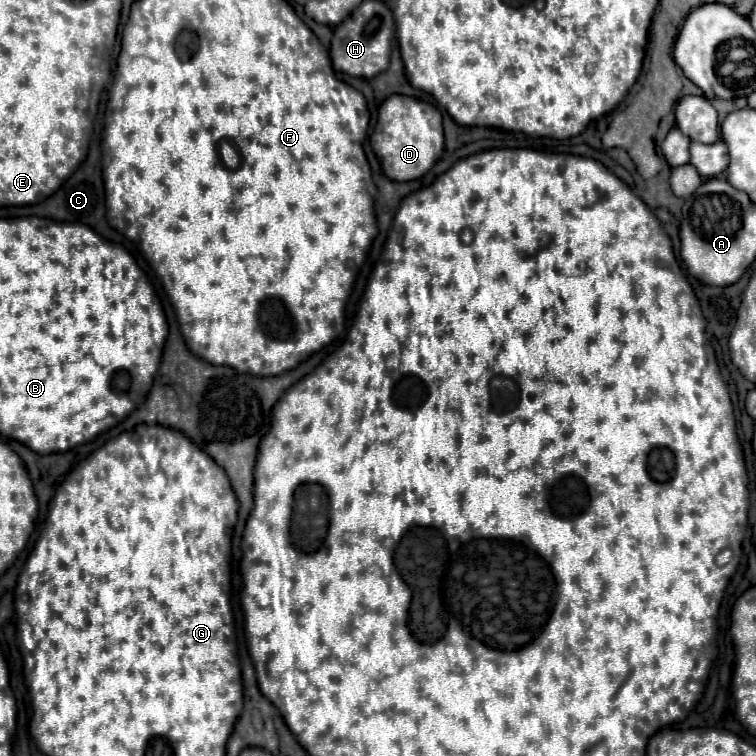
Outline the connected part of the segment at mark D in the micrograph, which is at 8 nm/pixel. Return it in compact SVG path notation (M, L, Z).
M392 95L378 111L378 127L370 137L372 149L378 155L382 169L392 181L414 181L426 175L444 149L444 131L440 111L424 101Z

